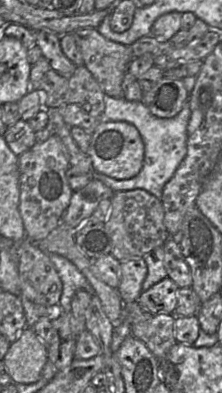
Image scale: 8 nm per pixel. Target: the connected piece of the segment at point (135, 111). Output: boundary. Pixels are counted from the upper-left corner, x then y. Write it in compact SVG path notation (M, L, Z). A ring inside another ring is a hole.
M105 95L105 110L102 121L123 121L132 124L139 131L145 146L144 163L139 174L131 179L117 180L94 171L93 178L100 180L115 193L135 189L145 190L159 200L166 183L173 177L187 153L187 127L191 117L188 101L181 112L173 118L154 116L142 101L128 101Z

